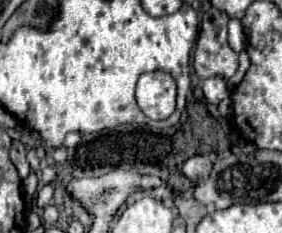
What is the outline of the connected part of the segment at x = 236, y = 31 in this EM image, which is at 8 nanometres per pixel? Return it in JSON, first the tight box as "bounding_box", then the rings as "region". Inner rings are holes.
{"bounding_box":[228,20,246,53],"region":[[[229,20],[228,22],[228,44],[236,53],[244,50],[246,36],[242,24],[238,20]]]}

